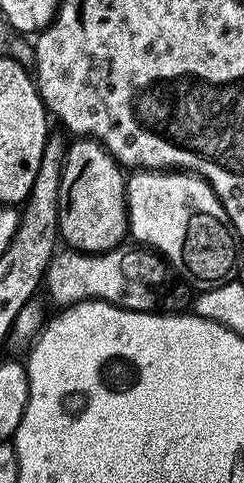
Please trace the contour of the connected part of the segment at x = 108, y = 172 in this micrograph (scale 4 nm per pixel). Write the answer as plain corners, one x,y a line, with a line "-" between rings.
78,138
63,155
57,226
62,240
75,251
96,253
122,244
129,230
129,210
125,204
127,175
102,143

